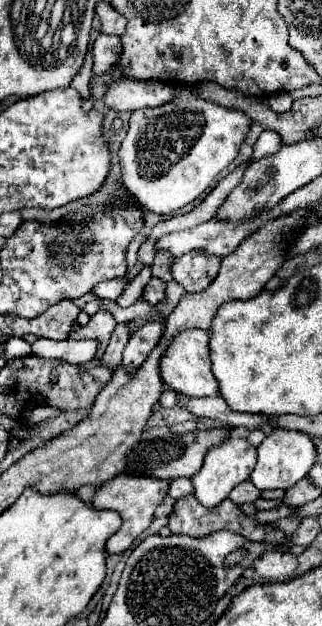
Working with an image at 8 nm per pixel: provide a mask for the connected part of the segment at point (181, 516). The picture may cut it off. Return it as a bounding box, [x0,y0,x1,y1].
[168,495,286,543]

